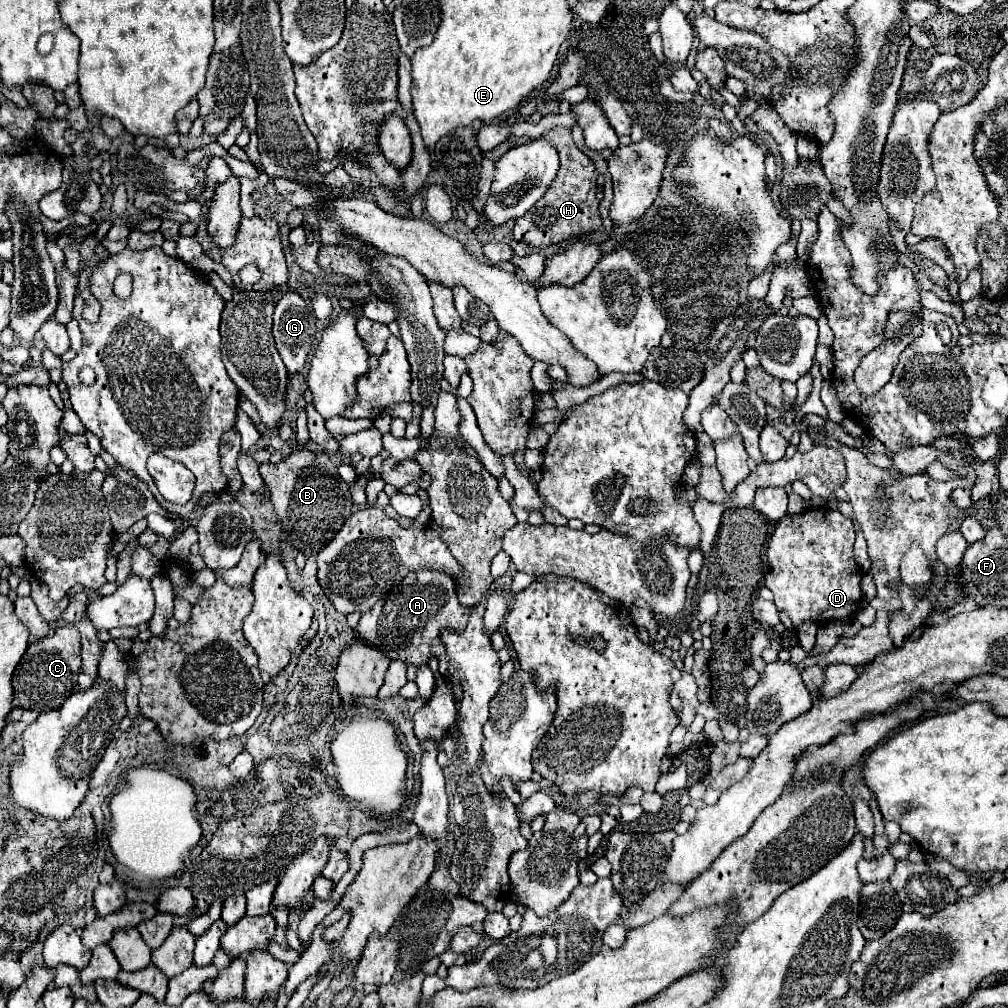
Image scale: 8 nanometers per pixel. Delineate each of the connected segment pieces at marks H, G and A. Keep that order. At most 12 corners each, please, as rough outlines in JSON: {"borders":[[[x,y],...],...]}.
{"borders":[[[552,130],[560,172],[514,222],[514,240],[538,250],[602,228],[598,172]],[[298,292],[274,308],[272,334],[290,374],[316,340],[316,316]],[[414,572],[378,600],[356,638],[402,660],[408,680],[466,628],[456,584]]]}

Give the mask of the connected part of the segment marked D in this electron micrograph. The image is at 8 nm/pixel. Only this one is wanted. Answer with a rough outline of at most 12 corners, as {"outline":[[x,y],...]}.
{"outline":[[786,514],[766,588],[792,620],[844,624],[862,604],[852,520]]}

